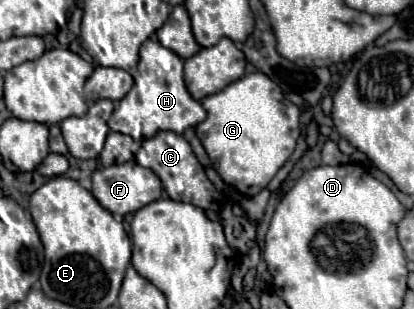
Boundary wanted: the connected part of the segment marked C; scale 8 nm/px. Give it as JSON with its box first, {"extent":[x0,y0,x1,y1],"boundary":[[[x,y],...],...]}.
{"extent":[135,132,223,212],"boundary":[[[157,132],[153,138],[145,138],[139,152],[135,154],[135,160],[137,160],[137,164],[153,170],[159,176],[159,180],[171,200],[189,202],[203,210],[213,210],[213,212],[221,210],[223,196],[217,192],[217,188],[207,178],[203,166],[199,164],[199,160],[193,154],[189,142],[183,140],[181,136],[177,136],[175,132]]]}

